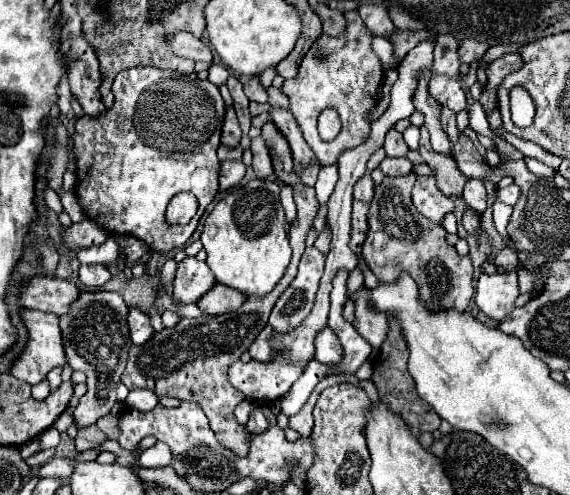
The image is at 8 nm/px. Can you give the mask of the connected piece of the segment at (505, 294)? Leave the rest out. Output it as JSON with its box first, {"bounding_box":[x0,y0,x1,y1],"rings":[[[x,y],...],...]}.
{"bounding_box":[474,272,520,320],"rings":[[[496,272],[496,274],[480,274],[480,278],[478,278],[478,284],[476,284],[476,294],[474,294],[474,300],[476,300],[476,306],[486,314],[486,316],[490,316],[490,318],[494,318],[494,320],[504,320],[516,306],[514,306],[514,302],[516,302],[516,298],[518,298],[518,294],[520,294],[520,290],[518,290],[518,276],[516,276],[516,272],[512,272],[512,274],[508,274],[508,272]]]}

